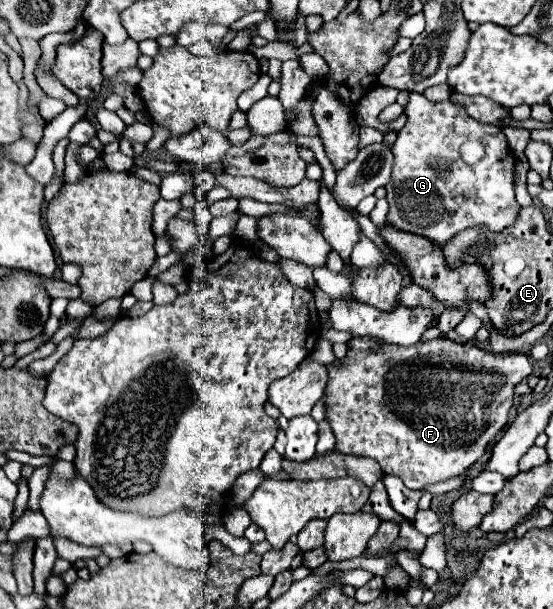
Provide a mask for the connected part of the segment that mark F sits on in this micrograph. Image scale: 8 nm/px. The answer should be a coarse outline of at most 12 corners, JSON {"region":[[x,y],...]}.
{"region":[[350,339],[336,449],[408,489],[462,475],[526,353]]}

